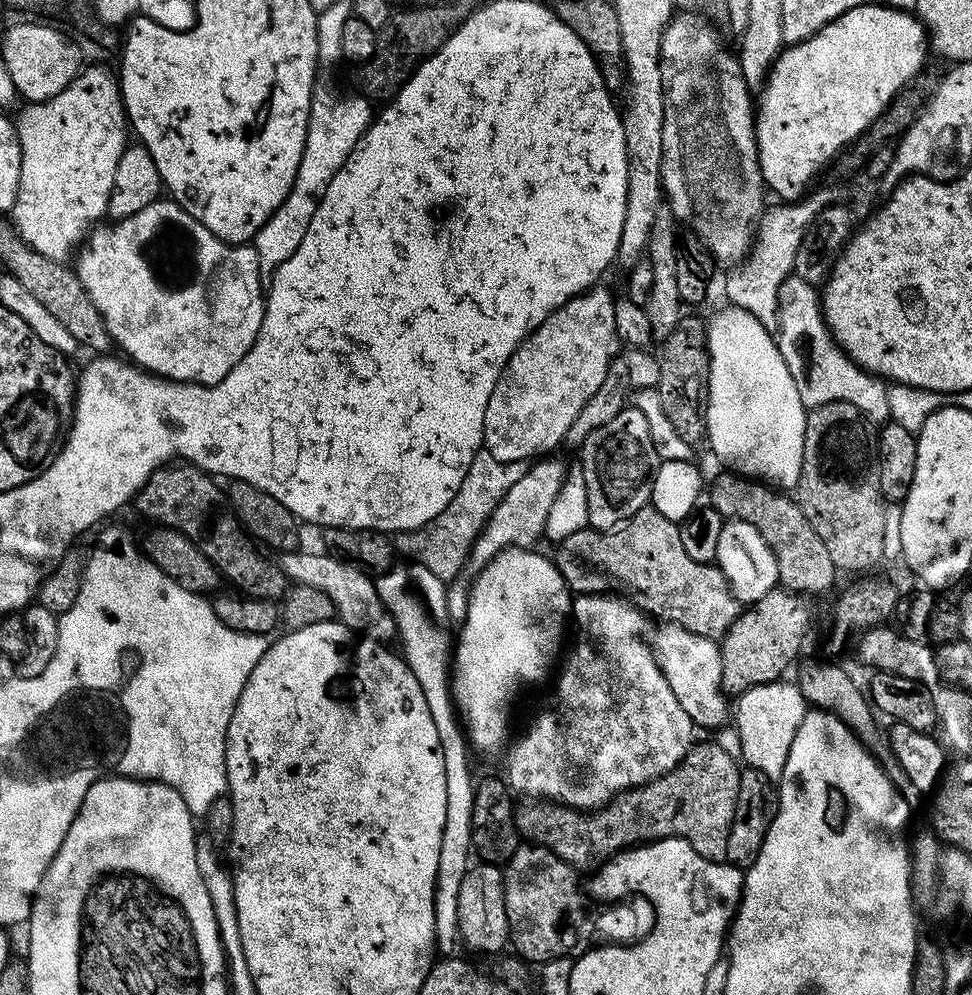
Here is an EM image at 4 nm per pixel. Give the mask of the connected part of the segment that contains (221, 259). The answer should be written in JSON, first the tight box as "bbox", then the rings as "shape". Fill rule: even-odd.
{"bbox":[74,198,266,384],"shape":[[[159,198],[122,221],[108,222],[103,226],[93,227],[83,241],[79,252],[80,257],[77,258],[76,264],[74,263],[76,277],[80,279],[82,286],[90,294],[94,306],[98,306],[98,314],[102,314],[113,341],[124,347],[123,355],[144,371],[155,372],[157,376],[164,376],[168,380],[181,380],[187,384],[217,384],[222,382],[222,378],[226,378],[226,374],[230,374],[230,370],[234,370],[234,366],[238,366],[238,362],[242,362],[250,346],[254,346],[262,326],[266,299],[265,289],[260,283],[260,263],[255,247],[228,244],[225,240],[219,240],[214,234],[210,234],[210,230],[206,230],[206,226],[202,226],[202,222],[186,214],[186,210],[181,208],[175,200]]]}

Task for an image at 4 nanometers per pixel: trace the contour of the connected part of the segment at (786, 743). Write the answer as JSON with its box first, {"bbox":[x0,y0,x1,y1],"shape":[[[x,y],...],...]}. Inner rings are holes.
{"bbox":[734,680,808,781],"shape":[[[779,680],[748,688],[734,706],[734,729],[739,735],[739,755],[750,768],[761,770],[772,781],[779,781],[789,758],[790,746],[797,736],[798,726],[808,711],[808,703],[797,683]]]}

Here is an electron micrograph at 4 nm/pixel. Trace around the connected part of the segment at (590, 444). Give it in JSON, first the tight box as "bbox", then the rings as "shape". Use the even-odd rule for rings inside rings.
{"bbox":[578,406,661,532],"shape":[[[625,406],[610,422],[598,426],[579,445],[578,467],[586,478],[586,498],[588,499],[588,522],[600,532],[610,532],[620,527],[638,510],[651,501],[654,474],[661,462],[654,450],[654,438],[650,438],[650,426],[642,410],[635,406]]]}

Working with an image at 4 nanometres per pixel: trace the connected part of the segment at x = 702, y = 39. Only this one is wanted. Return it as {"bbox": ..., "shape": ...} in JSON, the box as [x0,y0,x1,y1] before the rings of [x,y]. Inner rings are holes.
{"bbox":[660,11,766,266],"shape":[[[677,11],[662,34],[660,69],[664,121],[660,187],[667,211],[681,225],[684,223],[691,235],[704,243],[713,261],[717,265],[736,266],[749,255],[758,221],[766,211],[766,185],[758,162],[753,93],[742,74],[737,53],[724,45],[719,30],[703,18],[695,11]]]}

